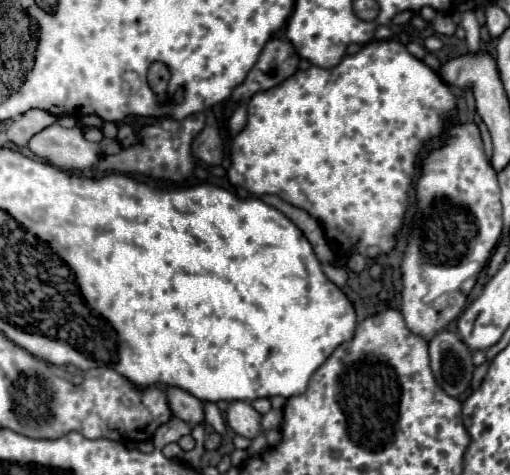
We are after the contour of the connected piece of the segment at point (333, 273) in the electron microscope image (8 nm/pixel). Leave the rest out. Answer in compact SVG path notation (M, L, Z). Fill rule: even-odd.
M326 264L326 266L324 266L324 274L326 274L328 280L334 282L338 288L342 288L342 286L346 284L346 280L348 280L346 268L336 268L336 266L332 266L332 264Z

